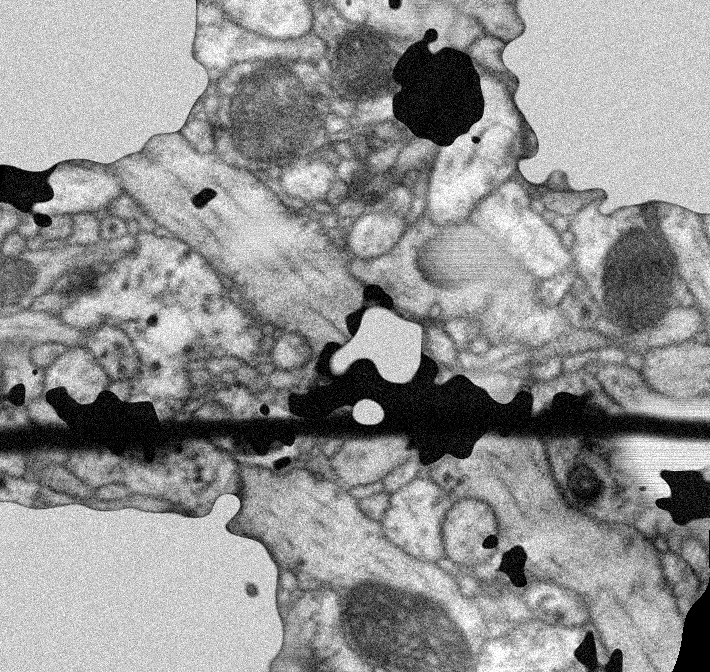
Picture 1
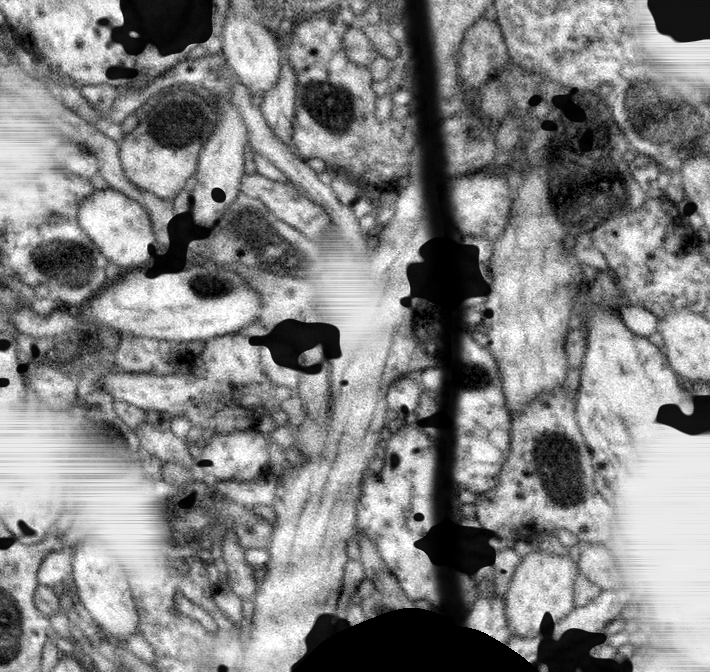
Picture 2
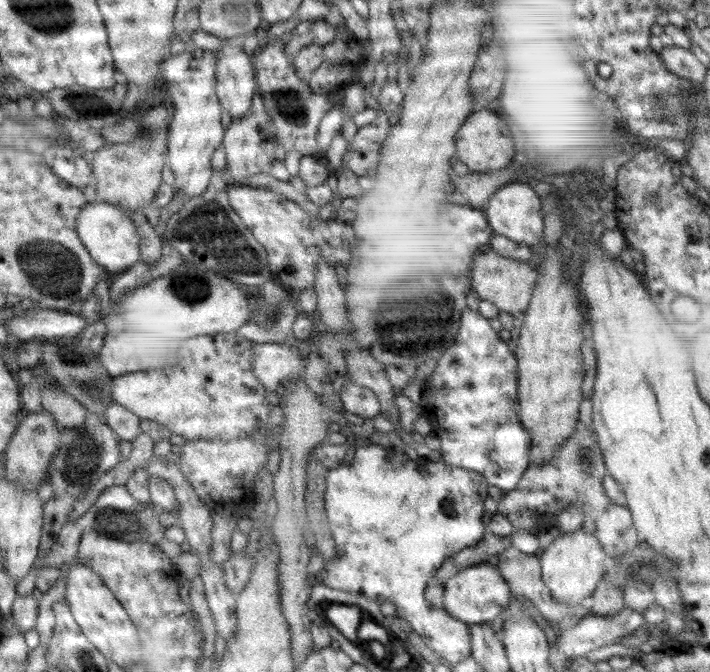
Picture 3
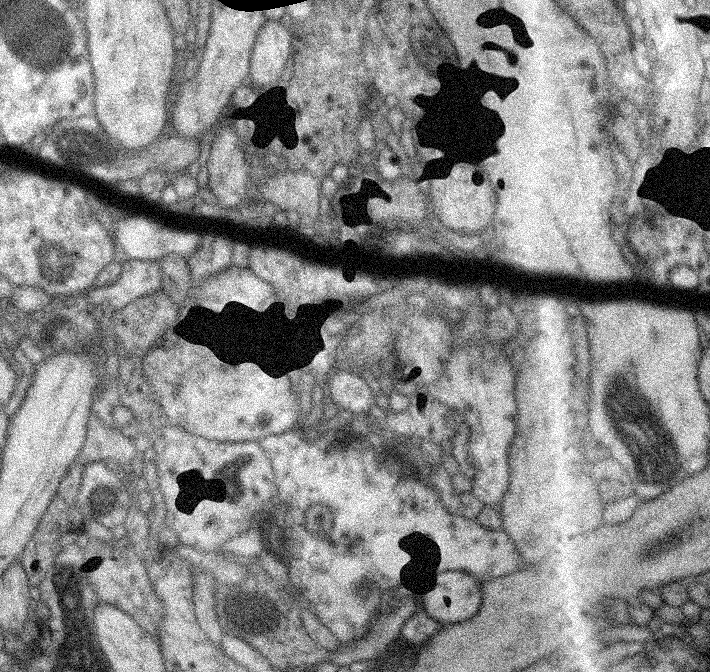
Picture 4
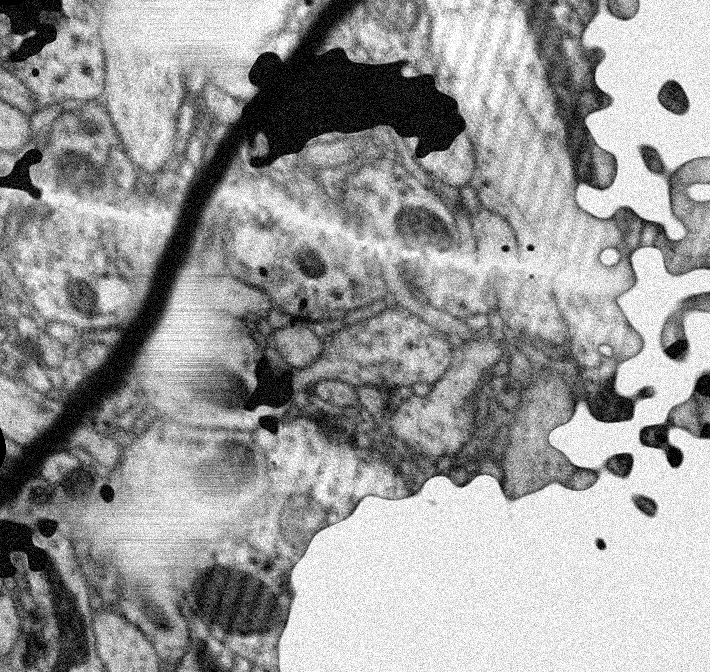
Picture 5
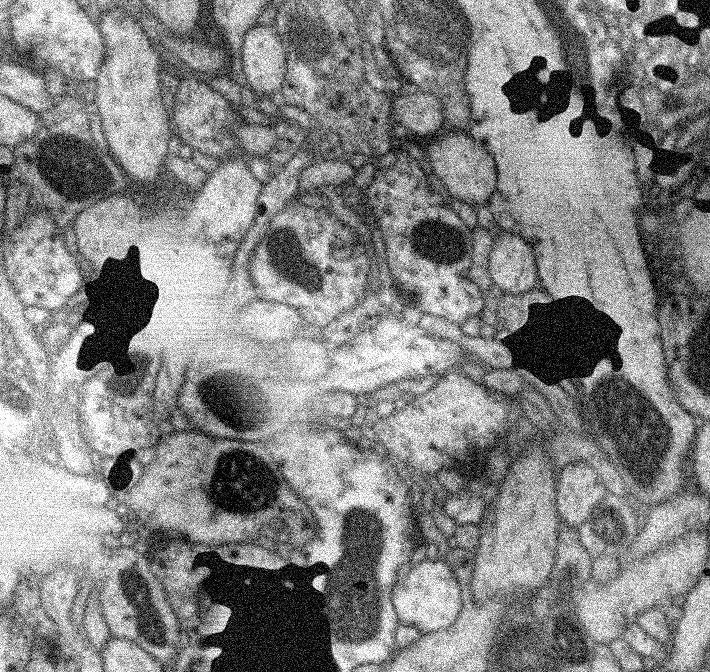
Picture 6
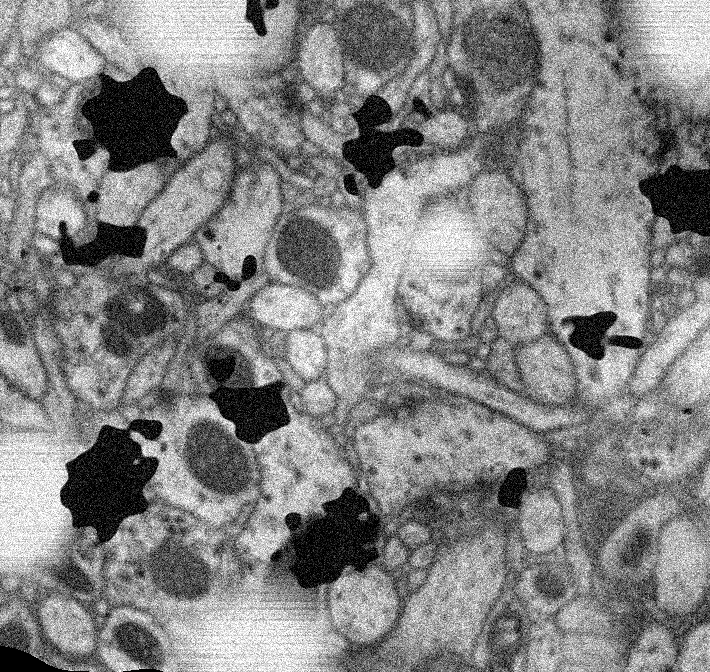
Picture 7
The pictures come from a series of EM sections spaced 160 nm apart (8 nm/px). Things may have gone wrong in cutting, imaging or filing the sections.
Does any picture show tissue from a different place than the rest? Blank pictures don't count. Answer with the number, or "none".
none

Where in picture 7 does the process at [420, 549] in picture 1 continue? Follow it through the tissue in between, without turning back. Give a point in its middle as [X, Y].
[521, 317]

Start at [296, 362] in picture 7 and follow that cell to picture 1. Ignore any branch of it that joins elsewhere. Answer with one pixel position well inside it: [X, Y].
[373, 233]

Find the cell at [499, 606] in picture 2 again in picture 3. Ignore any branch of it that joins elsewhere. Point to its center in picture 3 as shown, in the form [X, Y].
[527, 652]

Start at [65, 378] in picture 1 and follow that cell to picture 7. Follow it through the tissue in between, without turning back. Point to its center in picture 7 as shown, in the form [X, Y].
[364, 606]

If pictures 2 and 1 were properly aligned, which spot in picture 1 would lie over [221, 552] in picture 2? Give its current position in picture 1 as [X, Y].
[225, 117]

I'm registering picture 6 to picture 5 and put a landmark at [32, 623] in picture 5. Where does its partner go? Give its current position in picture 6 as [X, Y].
[39, 634]

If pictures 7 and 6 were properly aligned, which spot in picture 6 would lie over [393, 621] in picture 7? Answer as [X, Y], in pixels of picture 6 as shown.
[454, 606]

